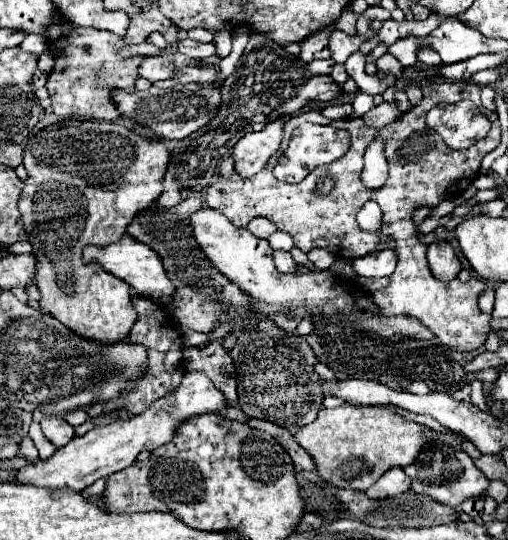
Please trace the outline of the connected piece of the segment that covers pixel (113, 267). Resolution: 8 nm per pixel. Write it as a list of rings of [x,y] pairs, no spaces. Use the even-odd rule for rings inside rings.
[[[125,234],[119,242],[113,242],[109,246],[85,246],[83,248],[83,262],[103,266],[107,272],[111,272],[113,276],[121,278],[131,288],[135,288],[141,296],[151,298],[151,300],[155,300],[159,304],[167,304],[171,300],[173,292],[175,292],[175,286],[171,284],[171,280],[165,274],[161,258],[149,246],[137,242],[129,234]]]

